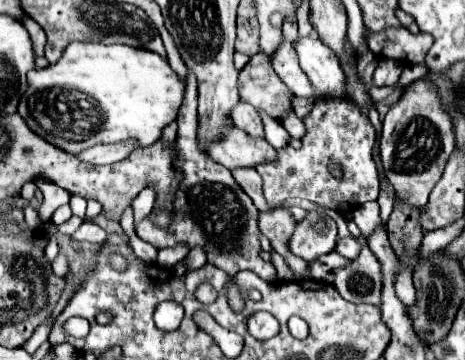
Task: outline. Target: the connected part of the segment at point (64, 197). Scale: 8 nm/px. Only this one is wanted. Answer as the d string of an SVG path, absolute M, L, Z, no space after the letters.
M36 179L36 185L38 185L38 189L40 189L42 195L44 195L44 203L42 203L42 207L40 207L40 219L42 219L42 221L48 221L50 215L52 215L60 205L66 205L66 203L70 201L70 193L64 191L64 189L60 189L60 187L56 187L54 183L50 183L50 181L46 181L46 179Z

